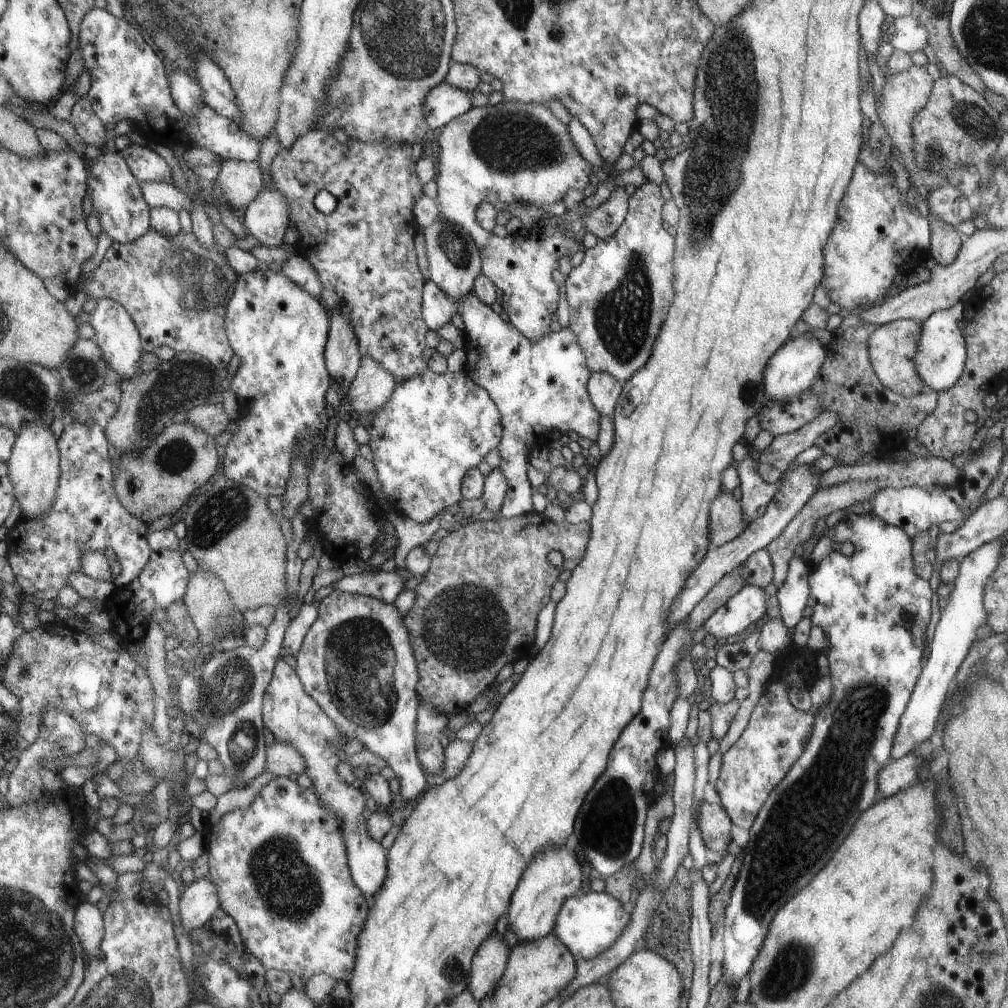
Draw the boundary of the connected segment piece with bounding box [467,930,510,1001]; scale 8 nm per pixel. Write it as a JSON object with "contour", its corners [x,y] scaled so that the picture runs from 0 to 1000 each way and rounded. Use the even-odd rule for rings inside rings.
{"contour":[[[489,923],[468,949],[463,981],[472,993],[487,984],[500,963],[506,941],[498,929]]]}

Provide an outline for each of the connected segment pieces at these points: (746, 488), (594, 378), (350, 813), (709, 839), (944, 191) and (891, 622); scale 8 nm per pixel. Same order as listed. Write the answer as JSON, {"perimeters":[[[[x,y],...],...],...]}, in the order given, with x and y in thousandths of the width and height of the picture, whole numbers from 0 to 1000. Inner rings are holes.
{"perimeters":[[[[741,442],[741,451],[737,456],[731,458],[731,464],[729,464],[734,478],[733,500],[736,514],[741,519],[748,515],[748,510],[753,502],[760,501],[765,496],[774,481],[774,476],[769,481],[762,481],[754,475],[750,467],[753,460],[747,456],[745,446],[746,444]]],[[[589,369],[583,375],[583,392],[595,413],[606,415],[618,380],[601,369]]],[[[279,653],[273,656],[270,670],[263,687],[260,690],[260,717],[267,726],[269,726],[273,736],[285,737],[293,741],[297,750],[301,753],[303,759],[302,767],[307,771],[310,778],[310,784],[314,788],[316,796],[322,803],[329,805],[334,813],[337,813],[337,823],[340,827],[341,838],[344,841],[344,853],[349,868],[349,874],[360,884],[365,895],[370,895],[372,887],[376,886],[380,879],[381,871],[384,870],[384,843],[378,840],[377,834],[367,830],[364,820],[364,812],[367,808],[368,799],[363,788],[359,788],[355,783],[342,777],[336,768],[332,765],[332,760],[336,756],[334,744],[338,743],[346,735],[340,729],[338,732],[337,724],[332,717],[318,704],[318,701],[302,686],[301,680],[289,661],[286,661]]],[[[697,795],[690,810],[690,822],[695,828],[697,837],[716,849],[723,837],[723,821],[725,821],[721,809],[720,804],[715,802],[715,798],[701,798]]],[[[943,184],[924,188],[916,195],[920,197],[921,210],[938,223],[947,224],[961,216],[965,205],[965,199]]],[[[853,508],[849,510],[841,509],[840,512],[832,515],[825,523],[817,524],[816,527],[816,531],[821,532],[828,540],[830,538],[842,538],[842,540],[846,540],[847,544],[842,554],[825,546],[809,563],[802,566],[803,589],[800,593],[800,601],[803,601],[806,605],[805,610],[803,610],[805,619],[807,621],[813,621],[819,633],[819,641],[815,648],[819,651],[820,669],[823,671],[823,690],[820,697],[808,700],[806,706],[810,712],[810,718],[807,719],[806,731],[803,732],[802,739],[799,740],[799,744],[795,747],[793,754],[782,764],[781,770],[762,788],[761,794],[755,799],[749,813],[742,821],[742,835],[738,841],[737,852],[727,882],[725,883],[724,894],[718,901],[717,909],[718,926],[716,929],[717,950],[715,954],[715,971],[724,979],[729,980],[731,980],[733,972],[745,960],[746,954],[754,944],[766,911],[773,905],[779,895],[789,886],[793,886],[810,869],[811,865],[818,859],[818,855],[824,851],[826,843],[832,841],[832,837],[844,825],[845,819],[849,817],[853,812],[853,808],[866,798],[870,771],[872,770],[873,764],[884,753],[885,736],[892,720],[893,711],[896,710],[896,706],[900,702],[900,694],[904,694],[902,688],[905,688],[904,685],[907,684],[906,681],[909,681],[909,677],[913,671],[914,647],[916,647],[916,639],[919,639],[918,621],[920,621],[920,617],[923,617],[922,593],[924,593],[924,583],[922,583],[921,575],[912,573],[906,567],[906,560],[904,560],[904,536],[902,536],[902,532],[898,532],[898,527],[894,526],[893,523],[876,518],[874,514],[868,512],[866,509],[855,510]]]]}

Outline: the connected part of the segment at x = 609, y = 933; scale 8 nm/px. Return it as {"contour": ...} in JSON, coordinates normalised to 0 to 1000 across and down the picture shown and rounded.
{"contour":[[[597,885],[572,886],[561,893],[553,906],[548,926],[570,948],[571,951],[585,951],[602,942],[619,925],[626,907],[607,888]]]}

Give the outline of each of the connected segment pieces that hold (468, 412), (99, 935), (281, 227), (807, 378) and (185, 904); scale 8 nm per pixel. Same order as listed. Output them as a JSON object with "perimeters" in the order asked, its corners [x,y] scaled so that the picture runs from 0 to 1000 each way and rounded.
{"perimeters":[[[[428,366],[421,367],[420,370],[414,371],[413,374],[405,376],[393,377],[391,386],[388,388],[386,396],[384,396],[377,405],[372,409],[366,410],[358,415],[358,420],[363,426],[366,433],[363,441],[368,445],[368,460],[372,465],[372,470],[376,480],[378,480],[379,488],[383,492],[384,504],[394,506],[400,512],[411,516],[413,519],[423,519],[426,515],[435,513],[440,506],[449,505],[456,494],[456,478],[459,476],[461,469],[465,465],[472,463],[479,453],[487,446],[496,440],[496,435],[499,430],[497,423],[497,415],[495,407],[480,384],[470,380],[468,376],[461,371],[460,367],[448,370],[445,368],[432,371]]],[[[80,896],[75,907],[75,926],[80,932],[85,947],[96,947],[99,944],[105,919],[103,906],[91,896]]],[[[263,184],[245,202],[238,219],[244,232],[255,236],[261,244],[275,245],[287,225],[283,195],[271,184]]],[[[806,327],[779,338],[767,350],[761,365],[758,367],[758,384],[761,397],[765,396],[776,400],[777,398],[782,398],[782,395],[787,395],[789,392],[797,390],[809,377],[810,371],[813,369],[819,353],[820,344],[807,332]]],[[[207,867],[180,882],[178,910],[188,931],[190,923],[200,920],[211,908],[218,905],[219,899],[216,879]]]]}

